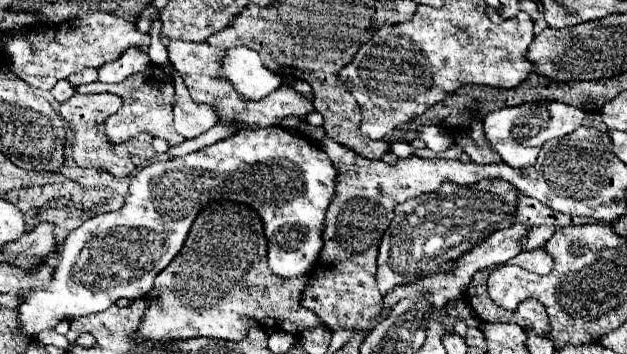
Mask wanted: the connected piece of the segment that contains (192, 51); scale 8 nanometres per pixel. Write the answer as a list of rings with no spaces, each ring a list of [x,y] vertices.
[[[161,35],[161,41],[165,43],[165,47],[167,47],[167,51],[169,51],[169,61],[173,63],[173,67],[175,67],[177,71],[183,71],[183,79],[185,79],[185,85],[187,85],[187,89],[189,89],[193,101],[195,101],[195,103],[205,103],[205,105],[209,105],[211,109],[215,109],[219,123],[237,127],[235,133],[239,133],[239,131],[247,131],[247,129],[261,129],[261,127],[279,125],[279,123],[281,123],[285,117],[289,117],[289,115],[301,117],[314,110],[312,102],[301,97],[296,91],[291,91],[291,87],[287,87],[287,85],[279,87],[277,91],[273,91],[271,95],[267,95],[267,97],[261,99],[261,101],[255,101],[255,103],[251,103],[251,101],[243,101],[243,99],[239,99],[239,95],[235,95],[235,89],[223,79],[223,75],[217,73],[217,71],[219,71],[219,59],[223,59],[223,51],[221,51],[221,49],[215,49],[215,47],[211,47],[211,45],[207,45],[207,43],[169,41],[169,39],[163,39],[163,35]]]

